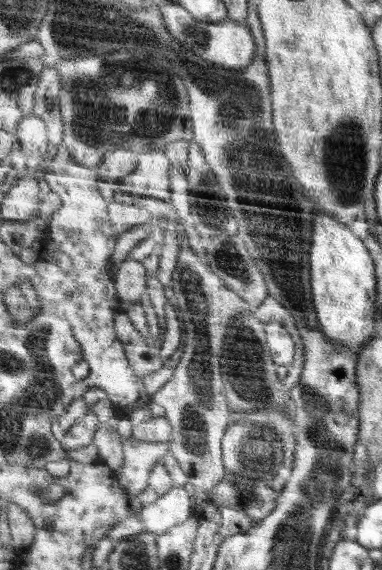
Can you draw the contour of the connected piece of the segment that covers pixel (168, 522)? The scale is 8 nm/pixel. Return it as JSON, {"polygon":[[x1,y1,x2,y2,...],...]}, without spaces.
{"polygon":[[173,487,160,499,140,509,145,531,160,534,195,515,192,493,188,487]]}

